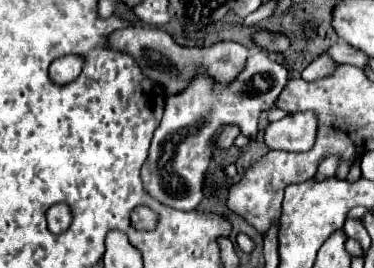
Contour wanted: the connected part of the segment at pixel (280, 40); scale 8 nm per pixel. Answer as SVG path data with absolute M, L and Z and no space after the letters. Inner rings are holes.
M254 31L252 41L262 45L270 53L284 53L290 47L290 39L284 33L270 33L270 31Z

